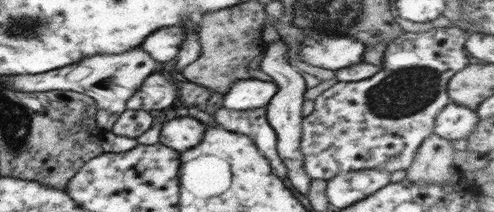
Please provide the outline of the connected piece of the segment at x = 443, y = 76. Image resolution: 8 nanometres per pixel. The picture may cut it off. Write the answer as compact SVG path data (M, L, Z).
M440 27L422 32L405 32L391 40L384 52L381 70L371 78L360 81L340 81L325 89L312 102L314 110L303 117L300 151L304 156L304 170L312 180L330 180L340 173L362 169L407 171L416 150L433 133L435 119L441 109L451 102L447 94L449 79L468 65L464 53L469 32L456 27Z

